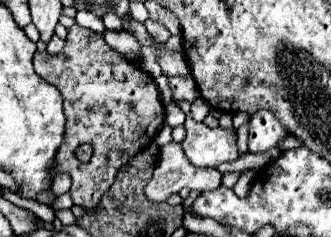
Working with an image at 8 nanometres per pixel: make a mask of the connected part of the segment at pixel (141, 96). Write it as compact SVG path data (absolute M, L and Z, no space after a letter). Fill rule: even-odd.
M77 24L69 28L69 34L65 38L65 48L59 54L51 56L47 52L35 52L33 54L33 66L35 66L35 72L43 80L47 80L51 86L55 86L61 92L63 112L67 118L65 138L63 138L63 144L59 146L59 150L55 154L55 164L51 170L55 174L67 172L71 176L71 182L73 182L71 190L69 190L73 202L83 206L83 208L93 208L93 204L97 204L97 200L101 200L101 192L105 192L105 188L109 188L109 184L113 184L119 168L125 166L141 148L149 146L153 142L153 138L157 136L159 128L163 126L165 106L159 98L157 84L137 64L127 62L113 48L109 48L101 34L97 34L89 28L77 26ZM83 142L89 142L95 150L89 164L83 164L75 158L75 150Z

